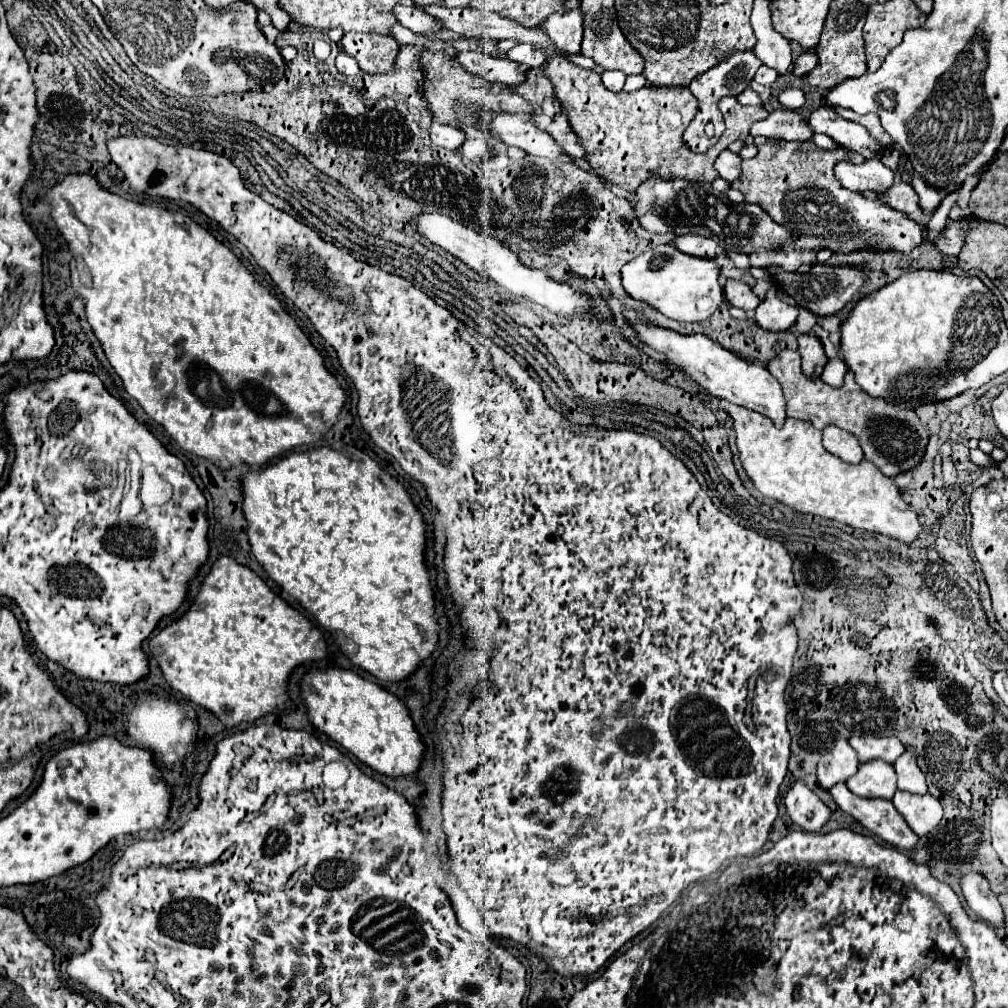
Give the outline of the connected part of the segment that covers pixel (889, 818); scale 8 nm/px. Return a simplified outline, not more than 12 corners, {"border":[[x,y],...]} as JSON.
{"border":[[845,784],[829,792],[843,812],[899,850],[919,838],[893,802],[859,798]]}

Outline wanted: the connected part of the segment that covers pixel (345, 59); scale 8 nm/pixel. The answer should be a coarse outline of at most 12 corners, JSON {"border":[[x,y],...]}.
{"border":[[343,50],[337,54],[337,70],[345,76],[361,72],[357,60]]}

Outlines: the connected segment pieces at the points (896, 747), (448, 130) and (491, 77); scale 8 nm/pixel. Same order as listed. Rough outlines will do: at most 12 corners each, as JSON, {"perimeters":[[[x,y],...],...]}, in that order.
{"perimeters":[[[849,738],[859,762],[889,764],[905,752],[899,738]],[[433,122],[429,136],[447,150],[461,148],[465,136],[459,128]],[[459,52],[455,58],[469,74],[513,86],[525,68],[507,58]]]}

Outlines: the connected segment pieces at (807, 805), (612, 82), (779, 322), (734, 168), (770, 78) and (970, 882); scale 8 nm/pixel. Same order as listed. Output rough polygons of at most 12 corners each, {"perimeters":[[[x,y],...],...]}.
{"perimeters":[[[803,782],[783,802],[805,832],[819,832],[831,810]],[[618,70],[602,74],[604,86],[612,92],[623,89],[626,75]],[[775,288],[755,310],[763,330],[789,330],[799,308],[783,302]],[[723,150],[715,160],[721,178],[741,176],[741,156]],[[763,64],[753,80],[771,86],[777,80],[777,72]],[[981,874],[961,878],[973,914],[1005,928],[1005,916]]]}

